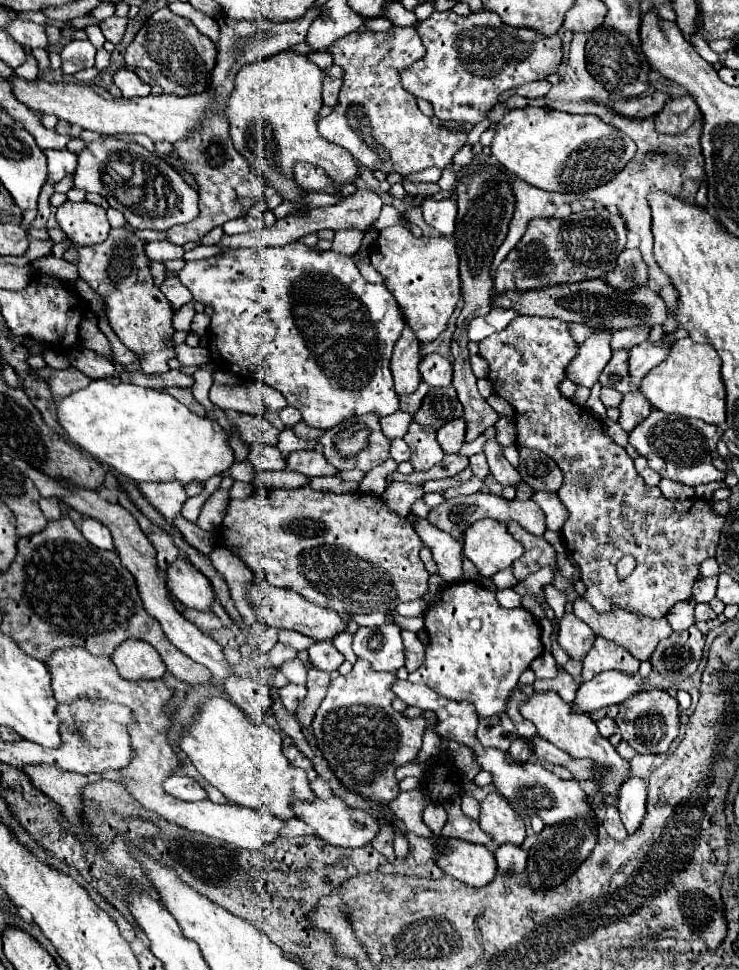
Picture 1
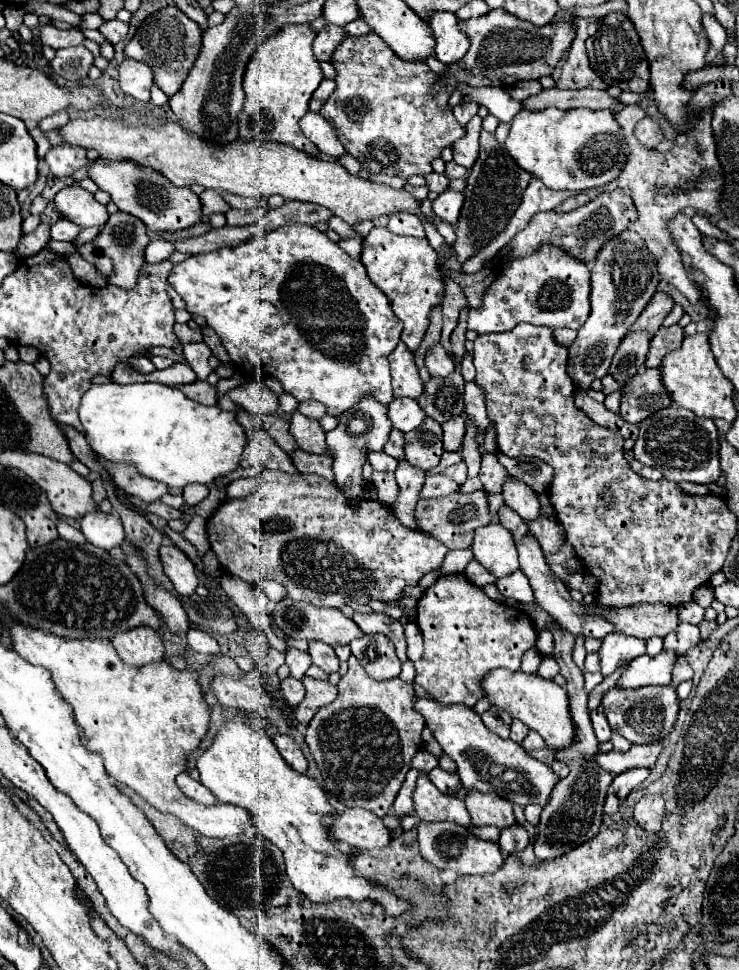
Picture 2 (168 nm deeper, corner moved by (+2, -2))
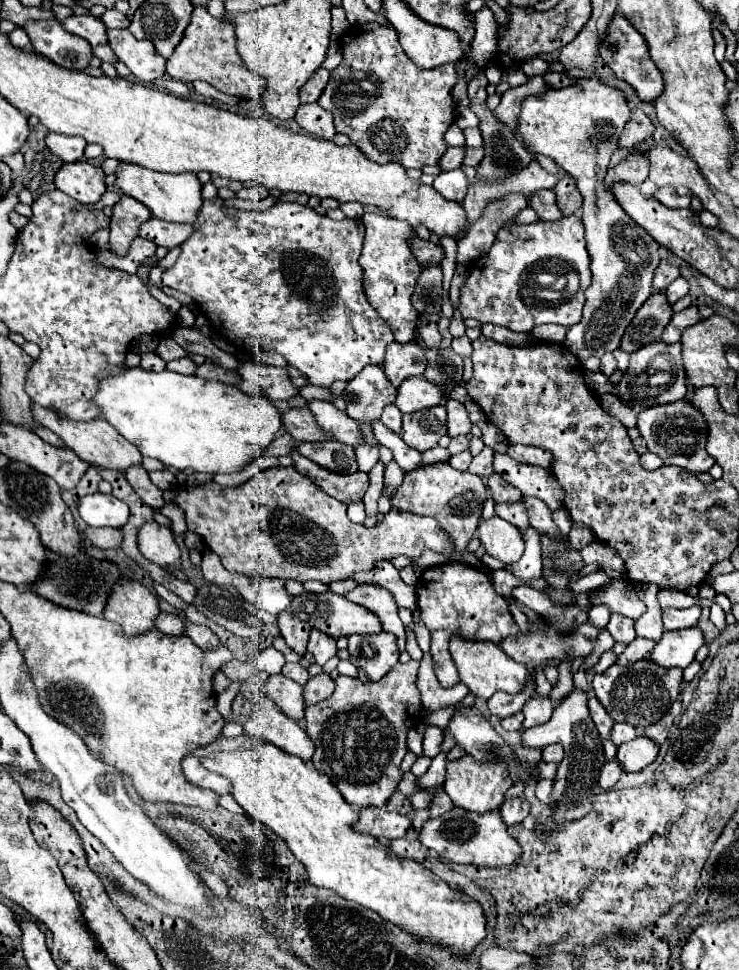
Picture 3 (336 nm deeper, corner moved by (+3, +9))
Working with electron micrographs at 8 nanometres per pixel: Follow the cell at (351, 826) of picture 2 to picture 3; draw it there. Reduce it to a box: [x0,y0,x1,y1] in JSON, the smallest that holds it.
[353,807,411,841]

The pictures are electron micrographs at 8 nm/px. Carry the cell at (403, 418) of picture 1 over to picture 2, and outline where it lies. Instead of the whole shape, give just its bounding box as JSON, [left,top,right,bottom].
[388,398,426,432]

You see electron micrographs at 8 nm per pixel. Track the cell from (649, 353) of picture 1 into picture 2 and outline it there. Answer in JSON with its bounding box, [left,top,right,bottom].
[646,324,686,368]

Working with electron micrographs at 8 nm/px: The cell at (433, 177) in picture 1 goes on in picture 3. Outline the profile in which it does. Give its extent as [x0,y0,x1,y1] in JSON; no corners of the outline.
[445,125,465,147]

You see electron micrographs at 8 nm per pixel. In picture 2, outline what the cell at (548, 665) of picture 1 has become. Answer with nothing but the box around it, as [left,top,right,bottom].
[538,656,558,678]

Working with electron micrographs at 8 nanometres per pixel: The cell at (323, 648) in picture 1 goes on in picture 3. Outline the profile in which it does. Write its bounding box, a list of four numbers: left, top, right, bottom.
[309,629,337,665]

